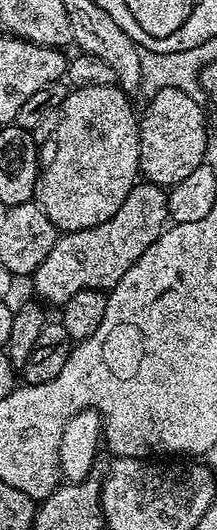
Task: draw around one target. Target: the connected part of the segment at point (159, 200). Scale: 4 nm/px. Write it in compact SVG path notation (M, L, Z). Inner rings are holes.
M139 181L132 192L128 192L128 200L120 204L112 220L104 220L104 224L96 224L96 228L63 233L56 244L52 244L52 252L44 256L44 264L40 264L32 275L34 290L39 295L34 294L43 303L51 302L54 308L61 308L81 290L113 290L120 276L148 252L170 221L167 191L151 182Z

